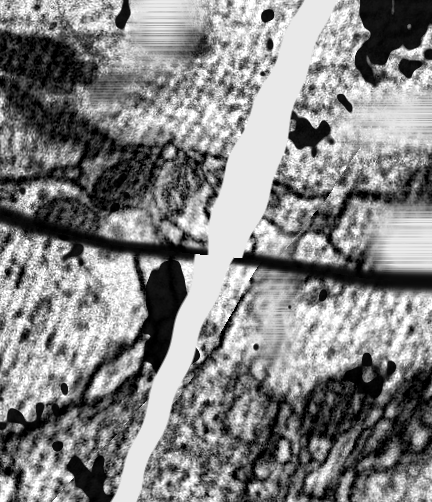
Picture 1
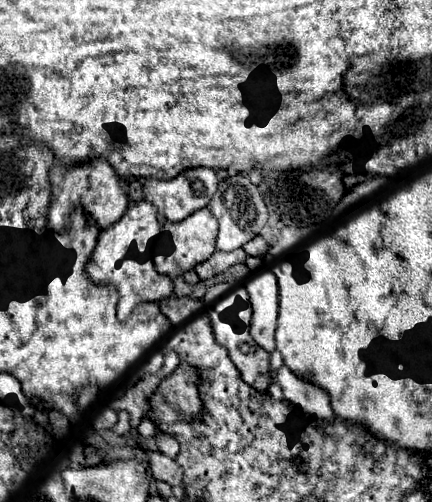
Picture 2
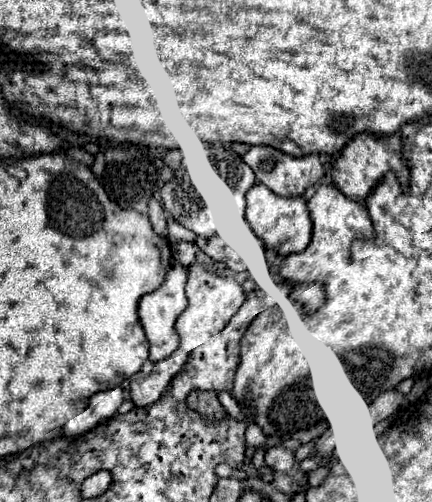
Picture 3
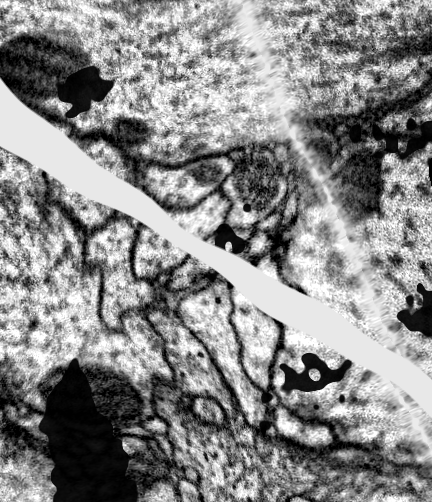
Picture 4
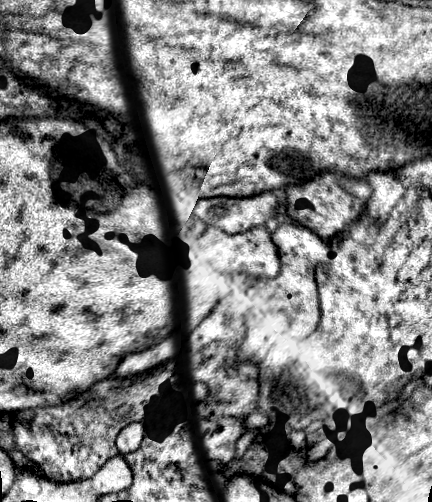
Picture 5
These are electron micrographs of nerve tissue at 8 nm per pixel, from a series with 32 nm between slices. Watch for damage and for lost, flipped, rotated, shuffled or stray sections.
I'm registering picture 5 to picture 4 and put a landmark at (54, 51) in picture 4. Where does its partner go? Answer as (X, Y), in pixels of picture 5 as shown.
(405, 102)

